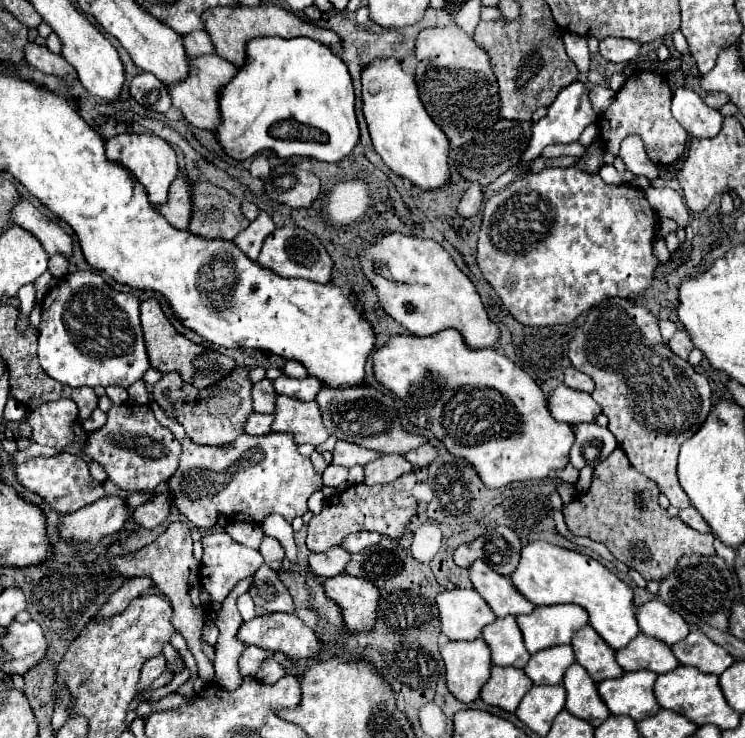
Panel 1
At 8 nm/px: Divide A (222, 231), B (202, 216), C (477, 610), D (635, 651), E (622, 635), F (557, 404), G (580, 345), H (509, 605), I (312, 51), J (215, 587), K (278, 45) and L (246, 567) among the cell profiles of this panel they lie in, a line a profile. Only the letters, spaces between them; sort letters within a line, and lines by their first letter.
A B
C
D
E
F
G
H
I K
J L

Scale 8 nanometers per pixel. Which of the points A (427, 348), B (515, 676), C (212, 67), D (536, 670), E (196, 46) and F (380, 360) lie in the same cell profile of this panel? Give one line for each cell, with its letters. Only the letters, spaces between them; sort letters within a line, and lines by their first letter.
A F
B
C
D
E

